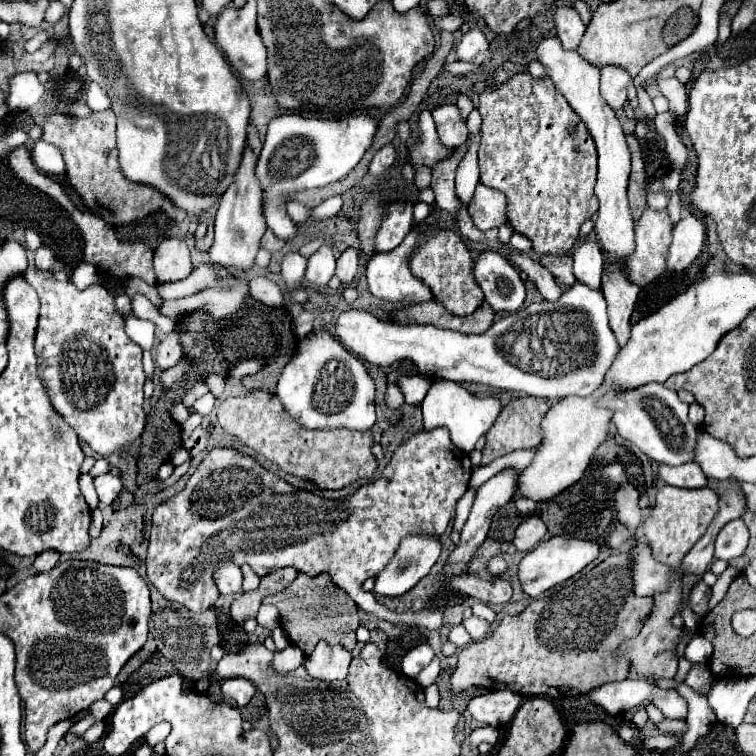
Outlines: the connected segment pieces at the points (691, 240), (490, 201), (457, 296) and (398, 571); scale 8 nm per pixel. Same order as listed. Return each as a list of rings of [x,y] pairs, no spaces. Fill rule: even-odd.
[[[697,216],[683,218],[673,228],[673,244],[667,254],[667,270],[681,272],[685,270],[703,250],[705,228]]]
[[[477,184],[477,190],[473,194],[473,200],[469,204],[469,216],[473,224],[479,230],[491,230],[499,228],[507,222],[507,198],[493,188],[487,188],[483,184]]]
[[[433,230],[431,236],[427,236],[413,252],[409,266],[413,276],[431,290],[435,300],[441,302],[455,316],[469,316],[481,306],[483,292],[473,276],[473,258],[457,232]]]
[[[411,534],[405,536],[395,552],[395,556],[389,560],[387,568],[383,568],[383,572],[379,572],[375,576],[375,586],[373,586],[373,594],[377,596],[403,596],[405,592],[409,592],[421,578],[425,578],[429,574],[429,570],[433,568],[433,564],[437,562],[439,554],[443,548],[443,540],[441,536],[431,536],[431,534]]]

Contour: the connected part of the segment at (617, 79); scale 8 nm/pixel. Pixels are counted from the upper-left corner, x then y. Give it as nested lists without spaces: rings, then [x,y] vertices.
[[[619,66],[601,68],[601,96],[609,102],[613,110],[623,110],[627,104],[627,86],[631,76]]]

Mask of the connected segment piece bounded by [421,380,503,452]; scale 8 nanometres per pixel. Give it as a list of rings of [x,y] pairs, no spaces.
[[[435,380],[425,396],[425,400],[421,402],[423,408],[423,424],[425,428],[437,428],[437,426],[445,426],[451,432],[451,442],[465,450],[471,452],[475,448],[475,442],[495,424],[499,410],[503,410],[503,404],[497,396],[475,396],[471,392],[467,392],[461,384],[457,382],[445,382],[445,380]]]

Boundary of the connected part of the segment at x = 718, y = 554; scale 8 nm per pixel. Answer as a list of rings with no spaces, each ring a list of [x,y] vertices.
[[[741,518],[731,520],[717,534],[715,558],[721,558],[721,560],[737,558],[737,556],[745,554],[747,544],[749,544],[749,528],[747,528],[747,524]]]

